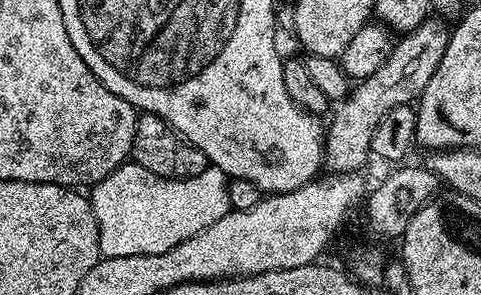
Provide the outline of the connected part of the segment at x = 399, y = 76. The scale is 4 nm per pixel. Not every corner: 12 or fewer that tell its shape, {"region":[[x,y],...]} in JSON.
{"region":[[430,16],[358,81],[325,128],[324,167],[360,171],[393,108],[420,98],[449,43]]}

